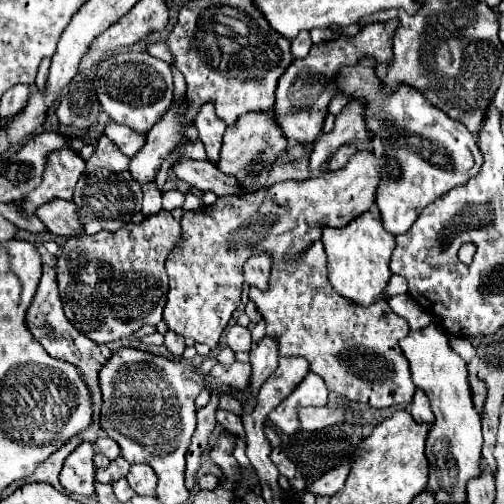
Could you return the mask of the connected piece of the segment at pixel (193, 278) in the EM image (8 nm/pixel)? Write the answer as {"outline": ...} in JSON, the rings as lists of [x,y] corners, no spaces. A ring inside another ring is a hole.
{"outline":[[[357,151],[349,159],[349,165],[345,165],[339,171],[325,171],[305,181],[281,181],[257,193],[225,195],[219,197],[215,205],[209,205],[199,213],[183,211],[183,241],[177,249],[173,249],[173,253],[167,259],[169,295],[163,311],[163,321],[167,323],[169,331],[181,337],[191,337],[197,343],[205,343],[211,349],[215,349],[225,325],[229,323],[233,311],[241,303],[245,261],[261,253],[269,255],[273,261],[293,261],[301,257],[301,253],[305,253],[315,241],[321,241],[321,233],[325,227],[345,227],[353,217],[365,213],[373,205],[375,189],[385,169],[389,169],[393,175],[399,175],[395,161],[377,157],[369,151]]]}

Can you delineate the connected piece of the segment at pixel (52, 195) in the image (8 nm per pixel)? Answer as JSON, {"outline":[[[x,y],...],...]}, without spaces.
{"outline":[[[57,151],[49,155],[45,177],[41,187],[37,187],[25,201],[19,201],[23,213],[33,215],[35,209],[51,199],[71,199],[75,183],[85,169],[85,161],[73,151]]]}

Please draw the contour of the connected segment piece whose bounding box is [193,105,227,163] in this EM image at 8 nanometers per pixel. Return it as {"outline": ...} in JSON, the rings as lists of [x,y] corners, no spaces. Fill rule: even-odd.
{"outline":[[[203,105],[201,113],[195,117],[193,125],[199,129],[199,139],[205,145],[209,161],[217,163],[219,155],[221,155],[221,145],[223,145],[223,133],[227,129],[225,121],[221,121],[215,115],[213,105]]]}

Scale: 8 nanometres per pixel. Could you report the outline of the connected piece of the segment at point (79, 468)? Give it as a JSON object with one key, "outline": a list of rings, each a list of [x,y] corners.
{"outline":[[[81,443],[67,459],[61,471],[61,485],[71,495],[95,495],[95,465],[91,443]]]}

